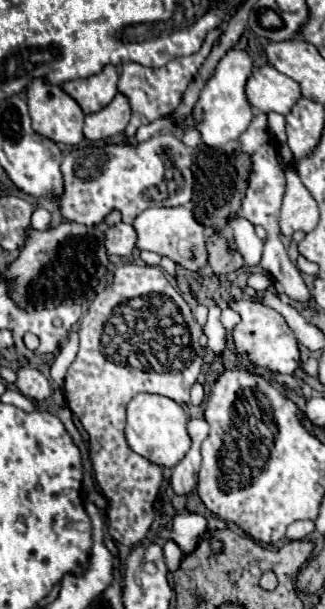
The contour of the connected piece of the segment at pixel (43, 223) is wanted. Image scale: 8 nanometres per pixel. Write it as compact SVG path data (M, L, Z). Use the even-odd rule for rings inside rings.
M37 209L37 211L33 211L33 215L31 215L31 225L33 225L35 229L45 231L45 229L49 229L49 223L51 223L51 215L49 215L49 211L45 211L45 209Z

